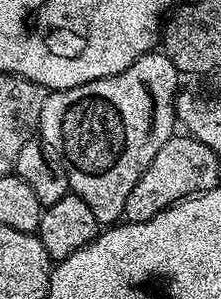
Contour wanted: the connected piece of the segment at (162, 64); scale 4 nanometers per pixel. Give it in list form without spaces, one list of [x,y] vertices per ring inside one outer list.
[[[162,52],[142,54],[125,72],[101,80],[83,82],[68,90],[52,90],[41,108],[37,131],[44,146],[56,154],[69,176],[71,189],[85,204],[91,206],[93,216],[101,224],[115,224],[123,218],[125,200],[133,192],[133,184],[141,180],[145,168],[153,164],[161,144],[176,133],[175,96],[180,93],[179,69]]]

